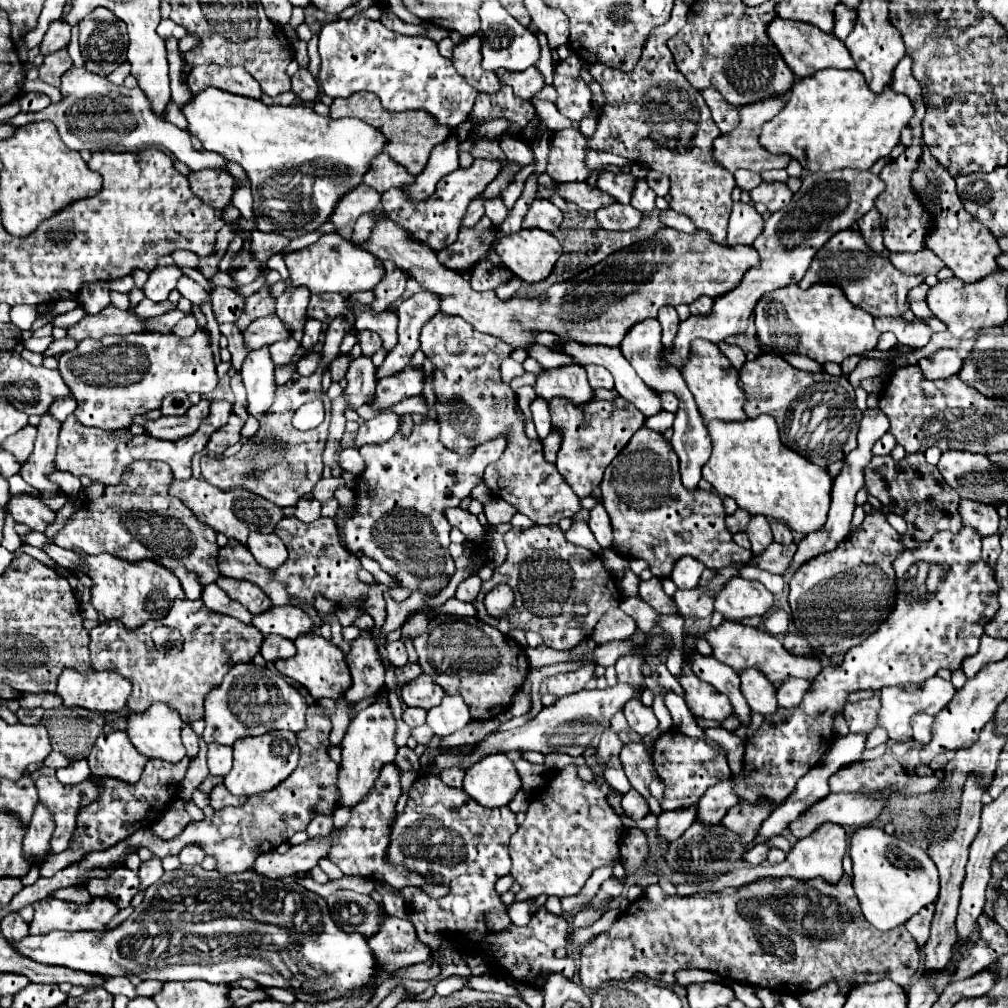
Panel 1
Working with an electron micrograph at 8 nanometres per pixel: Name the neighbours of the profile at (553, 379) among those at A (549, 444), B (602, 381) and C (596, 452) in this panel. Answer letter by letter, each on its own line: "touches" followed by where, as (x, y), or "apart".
A: apart
B: touches (587, 379)
C: touches (570, 399)

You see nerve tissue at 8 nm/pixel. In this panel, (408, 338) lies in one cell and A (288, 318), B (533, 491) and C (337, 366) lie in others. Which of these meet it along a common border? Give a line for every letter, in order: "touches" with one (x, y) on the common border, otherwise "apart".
A: apart
B: touches (423, 327)
C: apart

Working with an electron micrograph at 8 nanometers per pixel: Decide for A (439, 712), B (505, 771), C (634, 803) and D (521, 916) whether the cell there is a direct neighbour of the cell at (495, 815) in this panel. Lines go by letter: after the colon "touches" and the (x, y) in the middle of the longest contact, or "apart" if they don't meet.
A: apart
B: touches (479, 803)
C: apart
D: touches (513, 921)

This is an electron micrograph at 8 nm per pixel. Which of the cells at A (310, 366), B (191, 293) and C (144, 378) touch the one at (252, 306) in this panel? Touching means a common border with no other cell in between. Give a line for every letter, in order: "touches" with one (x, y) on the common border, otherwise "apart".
A: apart
B: apart
C: apart

